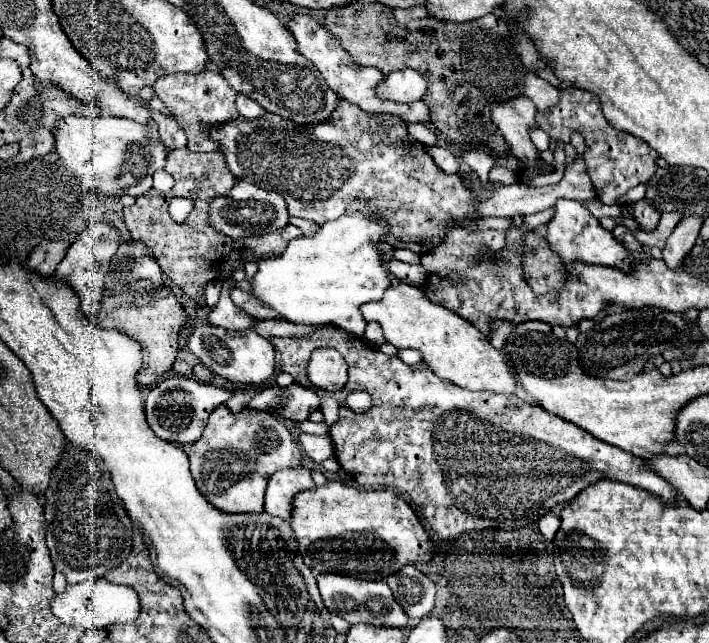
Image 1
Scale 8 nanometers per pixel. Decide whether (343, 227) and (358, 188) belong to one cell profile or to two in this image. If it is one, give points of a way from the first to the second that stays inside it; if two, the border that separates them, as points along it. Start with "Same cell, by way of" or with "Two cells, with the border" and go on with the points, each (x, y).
Two cells, with the border (321, 227), (326, 222), (355, 213), (380, 214), (388, 222)

